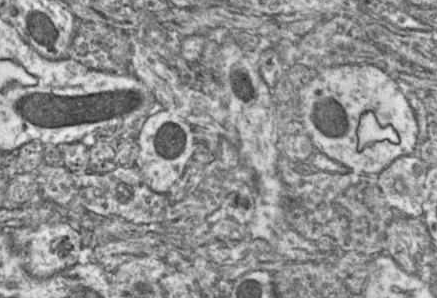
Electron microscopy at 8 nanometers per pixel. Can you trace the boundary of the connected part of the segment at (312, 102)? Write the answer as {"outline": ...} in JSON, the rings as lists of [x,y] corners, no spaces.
{"outline":[[[348,64],[318,70],[300,90],[300,121],[316,151],[344,165],[351,172],[377,176],[400,156],[416,150],[417,123],[414,112],[398,82],[372,64]]]}

